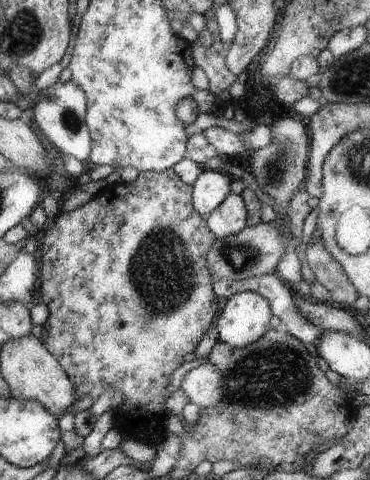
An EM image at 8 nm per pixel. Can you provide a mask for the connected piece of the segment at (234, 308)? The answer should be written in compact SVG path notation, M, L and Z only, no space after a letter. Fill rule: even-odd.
M241 291L222 302L218 340L235 348L253 345L267 332L271 306L266 298L253 291Z

